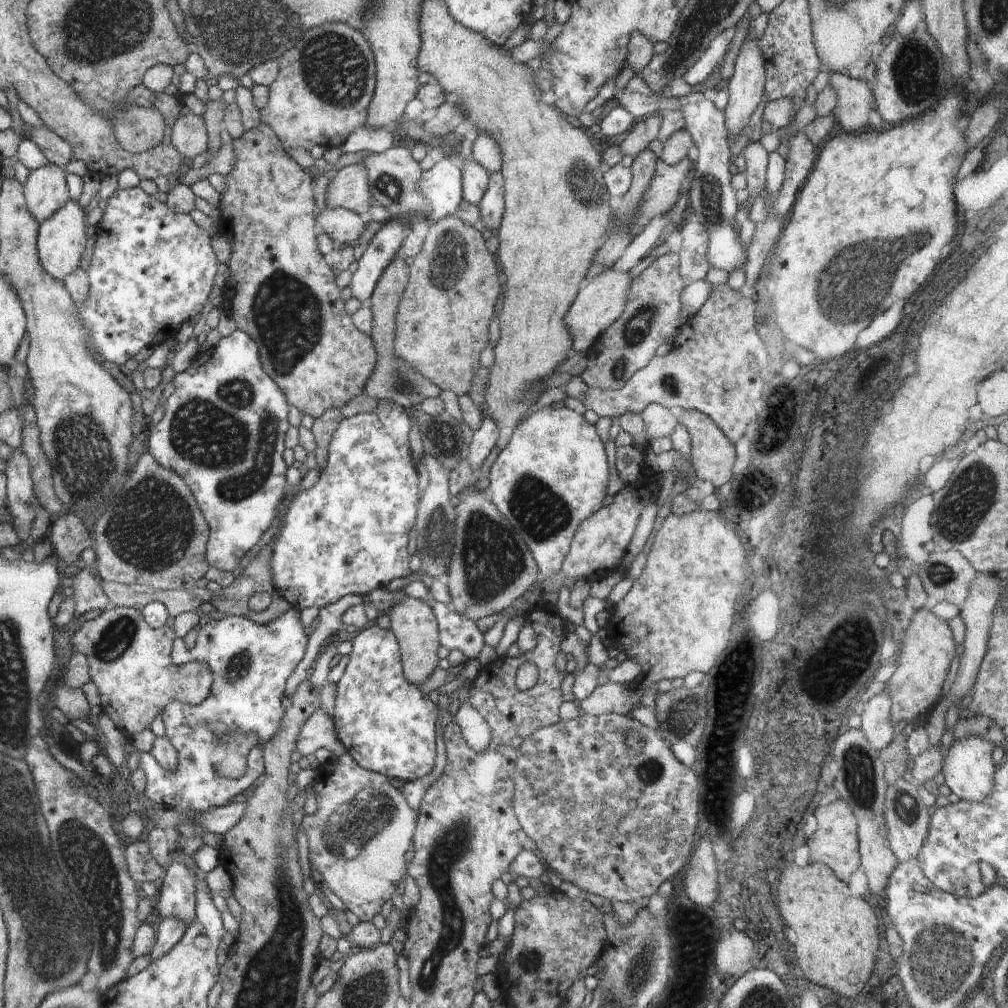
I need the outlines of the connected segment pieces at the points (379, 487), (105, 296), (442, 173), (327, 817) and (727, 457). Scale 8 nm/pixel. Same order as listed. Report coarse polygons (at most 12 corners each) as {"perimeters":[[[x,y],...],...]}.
{"perimeters":[[[346,417],[270,545],[275,590],[322,608],[407,581],[444,652],[483,633],[408,581],[411,420]],[[141,187],[107,200],[77,309],[125,364],[196,321],[210,232]],[[452,152],[419,178],[434,222],[463,200],[459,161]],[[348,753],[315,770],[309,862],[362,923],[407,876],[414,810]],[[682,412],[694,476],[732,480],[735,446],[706,414]]]}

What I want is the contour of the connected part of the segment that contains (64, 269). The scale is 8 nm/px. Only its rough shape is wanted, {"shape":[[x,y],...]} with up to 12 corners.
{"shape":[[70,199],[41,222],[37,253],[63,280],[80,266],[83,207]]}

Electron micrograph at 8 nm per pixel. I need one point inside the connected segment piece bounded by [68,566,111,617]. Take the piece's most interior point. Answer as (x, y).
(85, 590)

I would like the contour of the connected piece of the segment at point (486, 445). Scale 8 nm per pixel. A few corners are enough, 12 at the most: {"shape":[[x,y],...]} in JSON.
{"shape":[[490,415],[472,433],[464,457],[472,468],[481,467],[499,439]]}

